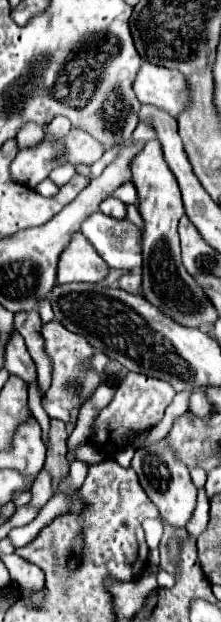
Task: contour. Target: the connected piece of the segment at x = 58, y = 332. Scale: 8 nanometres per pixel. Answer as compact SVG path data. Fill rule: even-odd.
M52 320L48 324L44 324L42 328L42 336L46 340L46 352L52 358L52 386L48 388L48 392L42 398L42 408L46 410L46 414L50 418L58 418L64 422L70 422L70 410L74 406L82 406L84 400L88 400L88 396L96 390L96 384L102 382L102 378L94 372L84 372L80 368L80 364L90 358L94 354L92 346L88 344L88 340L84 340L84 336L76 336L74 332L68 332L58 320Z

